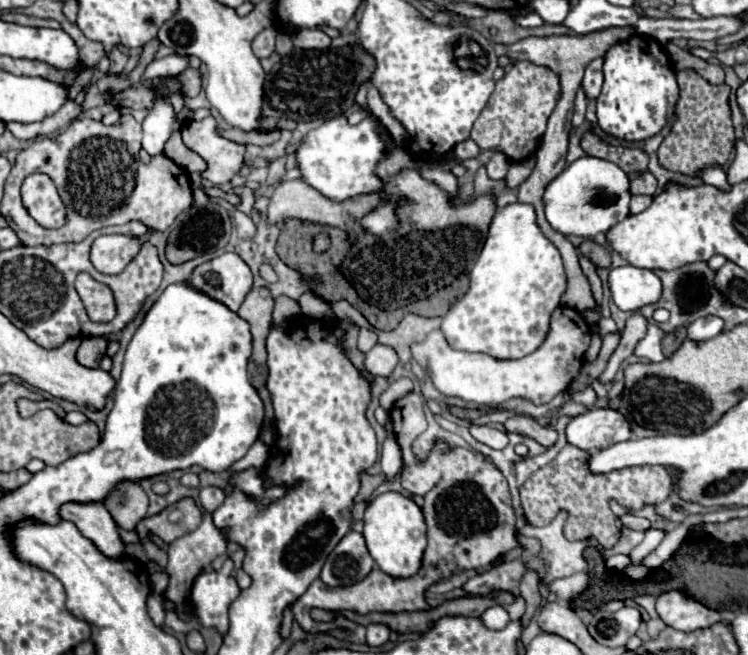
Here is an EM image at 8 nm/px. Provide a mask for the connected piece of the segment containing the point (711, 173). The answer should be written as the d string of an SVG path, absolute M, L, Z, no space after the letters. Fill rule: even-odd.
M714 166L714 168L708 168L708 170L704 170L704 174L700 176L706 184L712 184L712 186L716 186L716 188L720 188L722 192L726 192L728 188L732 188L730 184L728 184L728 180L726 180L726 174L724 174L724 170L720 168L720 166Z

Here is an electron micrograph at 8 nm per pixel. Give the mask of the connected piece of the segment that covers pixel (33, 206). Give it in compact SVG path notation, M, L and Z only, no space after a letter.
M32 174L24 180L22 202L30 216L46 228L60 228L62 222L66 222L60 194L46 174Z

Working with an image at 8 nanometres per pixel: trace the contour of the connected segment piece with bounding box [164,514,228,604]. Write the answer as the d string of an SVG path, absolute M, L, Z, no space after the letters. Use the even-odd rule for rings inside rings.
M208 514L202 518L202 524L194 532L190 532L190 534L174 540L172 544L168 544L168 566L164 570L170 574L170 584L168 584L166 592L164 592L164 598L172 600L176 604L182 604L184 602L184 594L188 598L192 580L198 576L198 572L204 570L206 566L210 566L210 562L214 558L226 554L226 546L228 546L226 534L220 528L214 526L212 516L208 516ZM184 586L186 586L186 592L184 592Z

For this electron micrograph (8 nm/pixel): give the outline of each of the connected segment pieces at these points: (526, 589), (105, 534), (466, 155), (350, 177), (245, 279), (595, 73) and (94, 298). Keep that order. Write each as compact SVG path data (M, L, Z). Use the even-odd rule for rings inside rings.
M534 570L526 572L522 582L520 582L520 596L526 600L526 614L524 624L530 620L530 616L536 612L536 608L540 606L540 594L538 594L538 574Z
M68 502L60 506L60 516L78 526L106 556L122 558L124 542L120 540L118 526L102 502Z
M467 139L453 148L454 156L460 160L475 158L479 153L480 148L472 139Z
M336 116L310 130L298 142L296 162L302 174L300 178L334 202L344 202L360 194L380 194L384 192L384 182L376 176L376 164L384 160L388 144L390 132L376 116L368 116L356 126L346 116Z
M226 252L198 266L190 276L190 282L200 292L220 300L236 312L252 290L252 272L238 254Z
M596 58L596 60L592 60L592 62L586 66L584 80L582 80L582 88L584 88L588 100L596 98L596 96L600 94L600 90L602 90L602 82L604 82L602 64L604 64L604 58Z
M76 278L76 292L94 322L110 322L116 316L116 302L106 284L94 278Z

